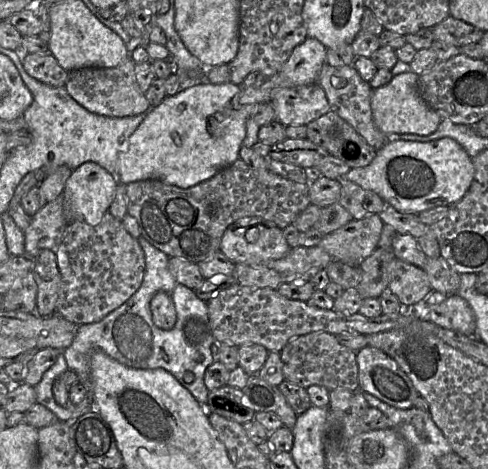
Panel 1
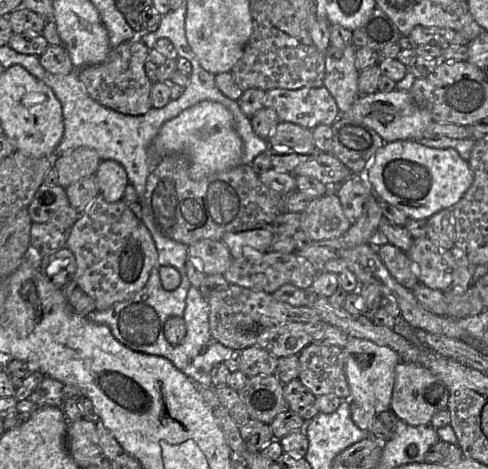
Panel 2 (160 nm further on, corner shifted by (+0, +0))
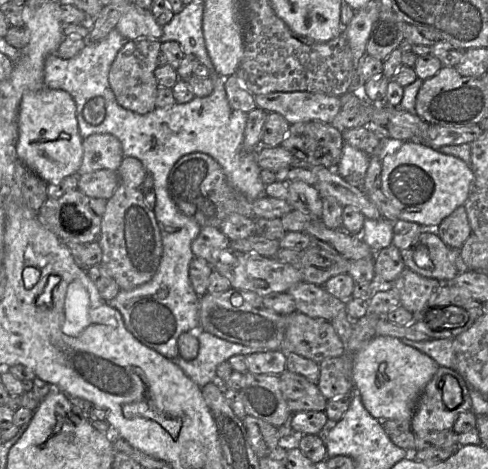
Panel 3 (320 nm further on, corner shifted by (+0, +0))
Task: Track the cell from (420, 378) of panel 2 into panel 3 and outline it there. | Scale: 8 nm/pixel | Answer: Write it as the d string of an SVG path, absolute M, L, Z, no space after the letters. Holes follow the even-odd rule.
M440 366L427 383L422 392L413 417L410 420L411 431L417 437L438 431L452 430L455 421L461 413L471 411L472 402L468 385L463 377L455 370ZM450 375L458 382L462 390L463 400L461 404L448 409L442 401L441 379Z

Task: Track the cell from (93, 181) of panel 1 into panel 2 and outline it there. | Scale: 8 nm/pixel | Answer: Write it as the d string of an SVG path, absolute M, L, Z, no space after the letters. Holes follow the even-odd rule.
M102 160L95 173L99 195L114 203L122 199L128 177L124 167L114 160Z

